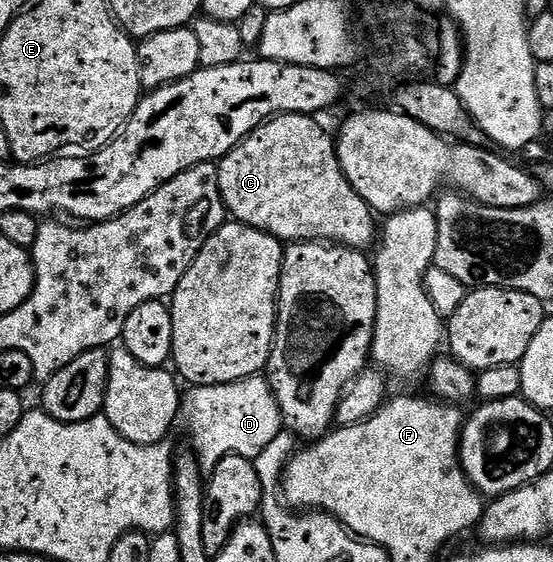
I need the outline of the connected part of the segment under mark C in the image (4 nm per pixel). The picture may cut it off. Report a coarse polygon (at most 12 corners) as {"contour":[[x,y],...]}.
{"contour":[[275,115],[227,151],[237,222],[279,241],[366,249],[375,212],[335,140]]}

